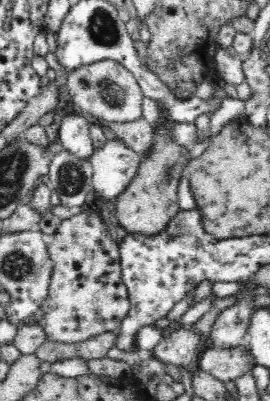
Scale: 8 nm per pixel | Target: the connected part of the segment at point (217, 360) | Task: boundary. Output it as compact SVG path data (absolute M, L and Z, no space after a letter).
M243 345L231 350L208 349L203 352L198 368L212 374L217 380L236 380L248 370L249 359L245 356Z

